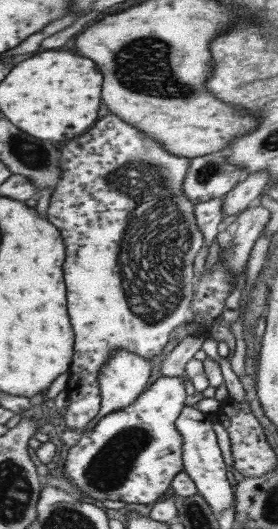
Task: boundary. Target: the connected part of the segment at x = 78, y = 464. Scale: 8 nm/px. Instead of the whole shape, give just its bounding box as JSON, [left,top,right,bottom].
[63,376,186,505]

